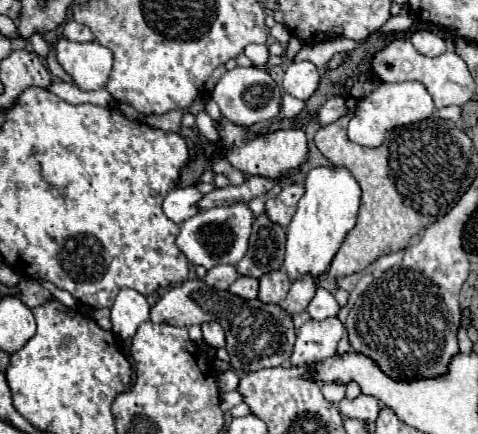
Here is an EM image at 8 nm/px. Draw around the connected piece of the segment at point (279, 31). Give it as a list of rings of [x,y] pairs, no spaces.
[[[276,23],[272,29],[270,29],[270,35],[280,43],[280,45],[288,45],[288,41],[290,41],[290,33],[288,33],[288,29],[282,25],[282,23]]]

